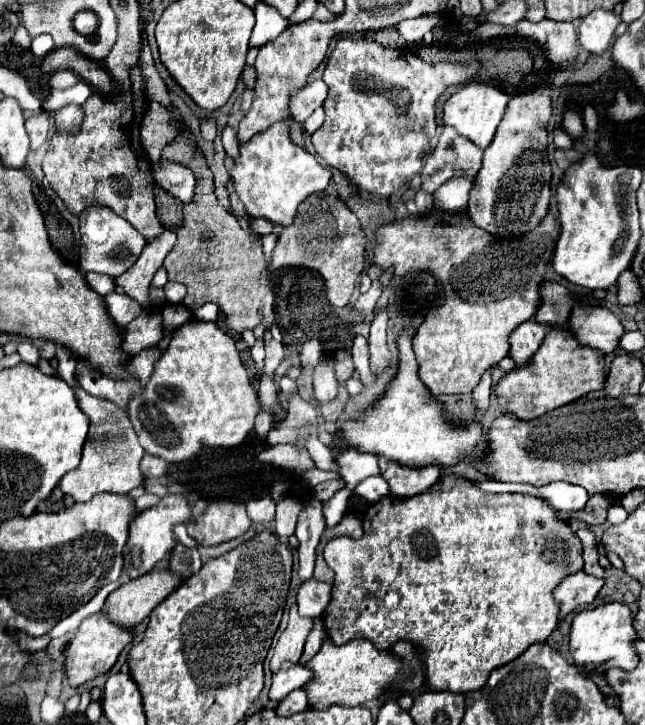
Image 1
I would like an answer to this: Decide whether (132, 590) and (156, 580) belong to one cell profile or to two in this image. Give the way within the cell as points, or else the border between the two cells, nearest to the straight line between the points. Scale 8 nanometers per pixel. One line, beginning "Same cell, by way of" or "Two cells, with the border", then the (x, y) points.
Same cell, by way of (144, 588)

